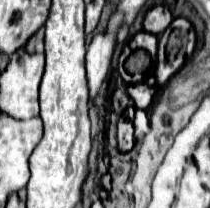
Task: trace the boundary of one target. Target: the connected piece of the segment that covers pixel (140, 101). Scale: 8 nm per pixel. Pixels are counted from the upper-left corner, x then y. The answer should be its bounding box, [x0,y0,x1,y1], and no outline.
[127,77,155,109]

